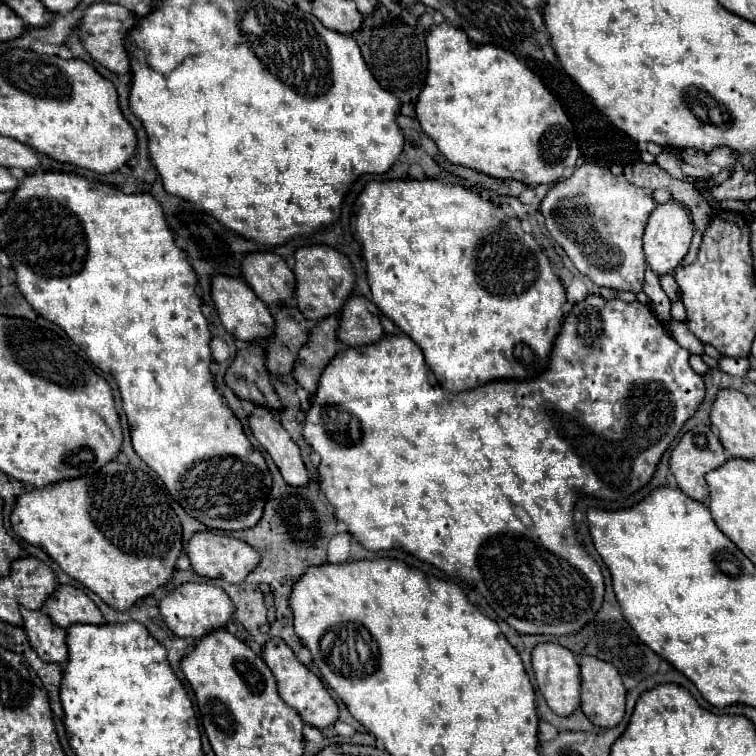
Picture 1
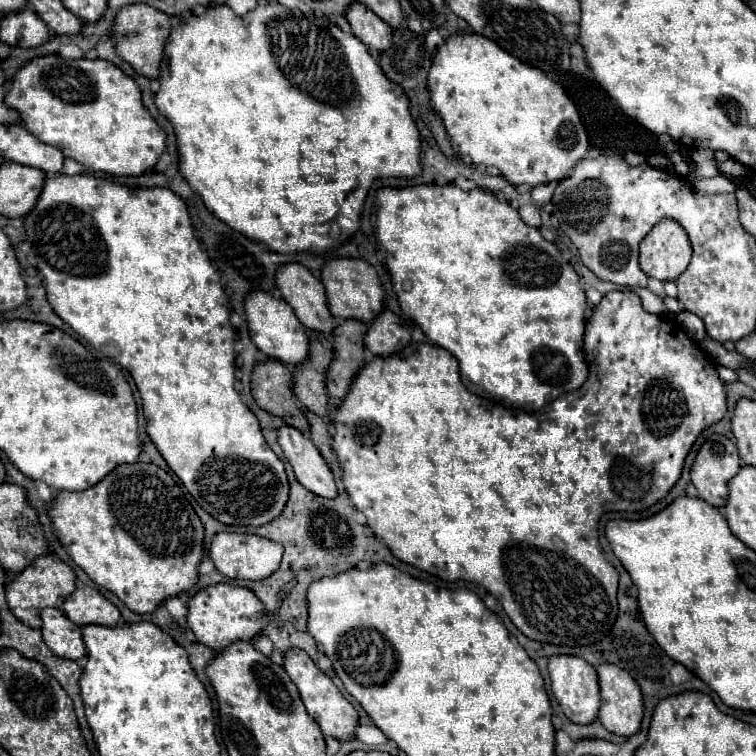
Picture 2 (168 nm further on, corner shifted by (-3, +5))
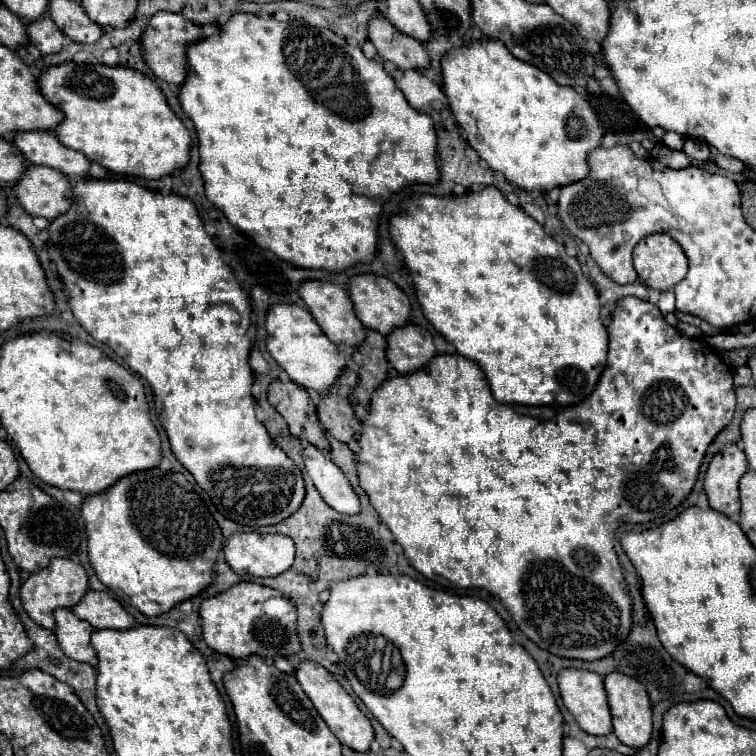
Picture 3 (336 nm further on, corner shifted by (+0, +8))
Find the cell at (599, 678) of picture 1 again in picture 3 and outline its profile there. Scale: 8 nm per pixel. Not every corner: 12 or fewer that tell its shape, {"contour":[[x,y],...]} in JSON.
{"contour":[[622,672],[604,676],[614,734],[642,748],[652,734],[650,698]]}

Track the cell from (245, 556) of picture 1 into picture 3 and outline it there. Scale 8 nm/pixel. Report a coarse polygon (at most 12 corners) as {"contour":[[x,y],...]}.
{"contour":[[236,532],[224,558],[236,574],[278,576],[294,562],[280,534]]}

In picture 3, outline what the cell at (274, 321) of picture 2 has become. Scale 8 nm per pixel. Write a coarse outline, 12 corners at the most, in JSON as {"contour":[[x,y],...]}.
{"contour":[[300,306],[266,314],[268,354],[324,394],[348,362]]}

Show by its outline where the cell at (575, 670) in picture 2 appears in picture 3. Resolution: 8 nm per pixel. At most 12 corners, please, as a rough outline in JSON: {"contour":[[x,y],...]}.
{"contour":[[564,668],[558,688],[584,732],[612,732],[600,674]]}

